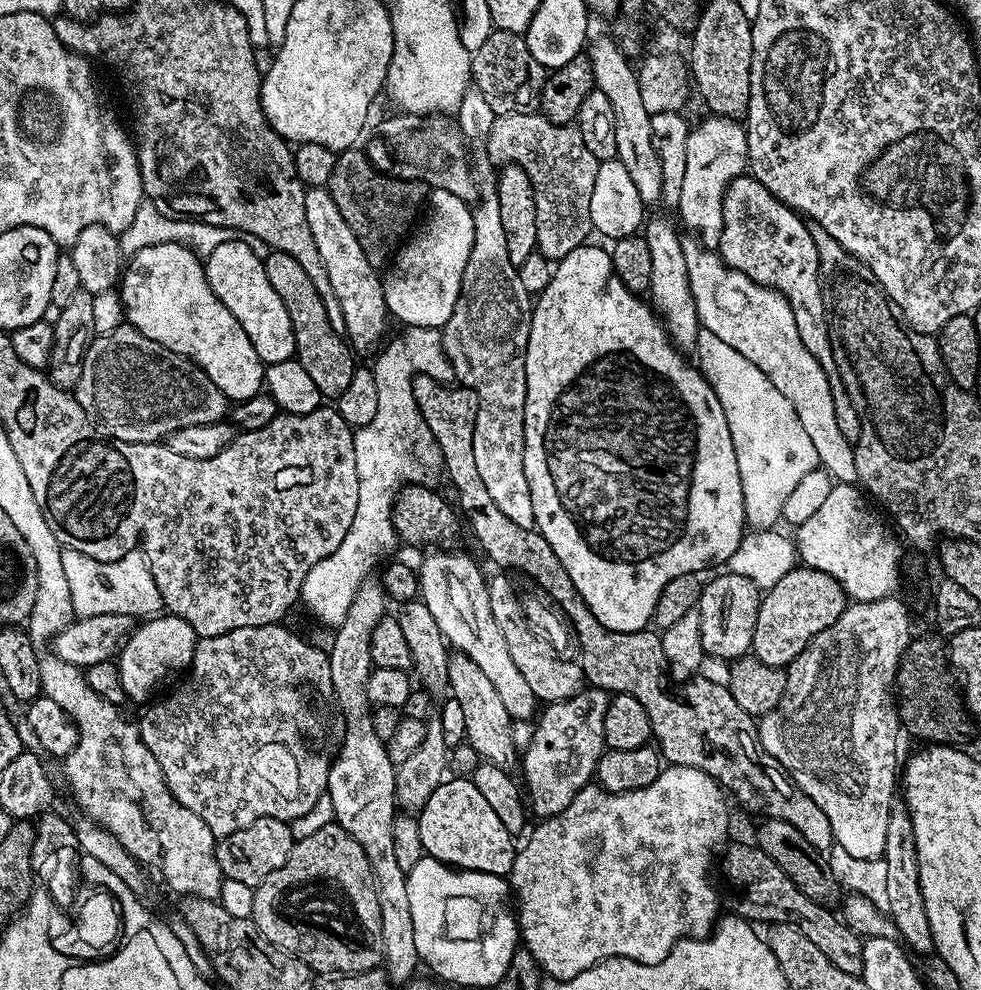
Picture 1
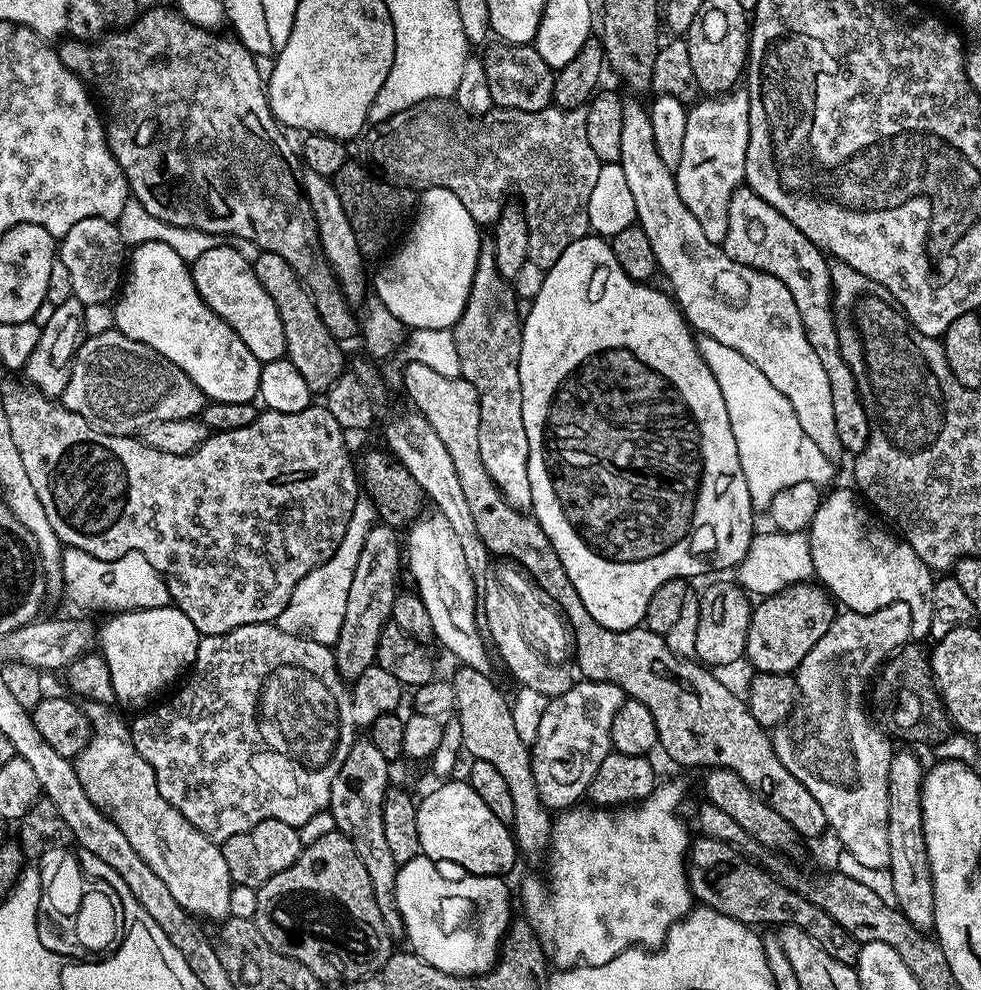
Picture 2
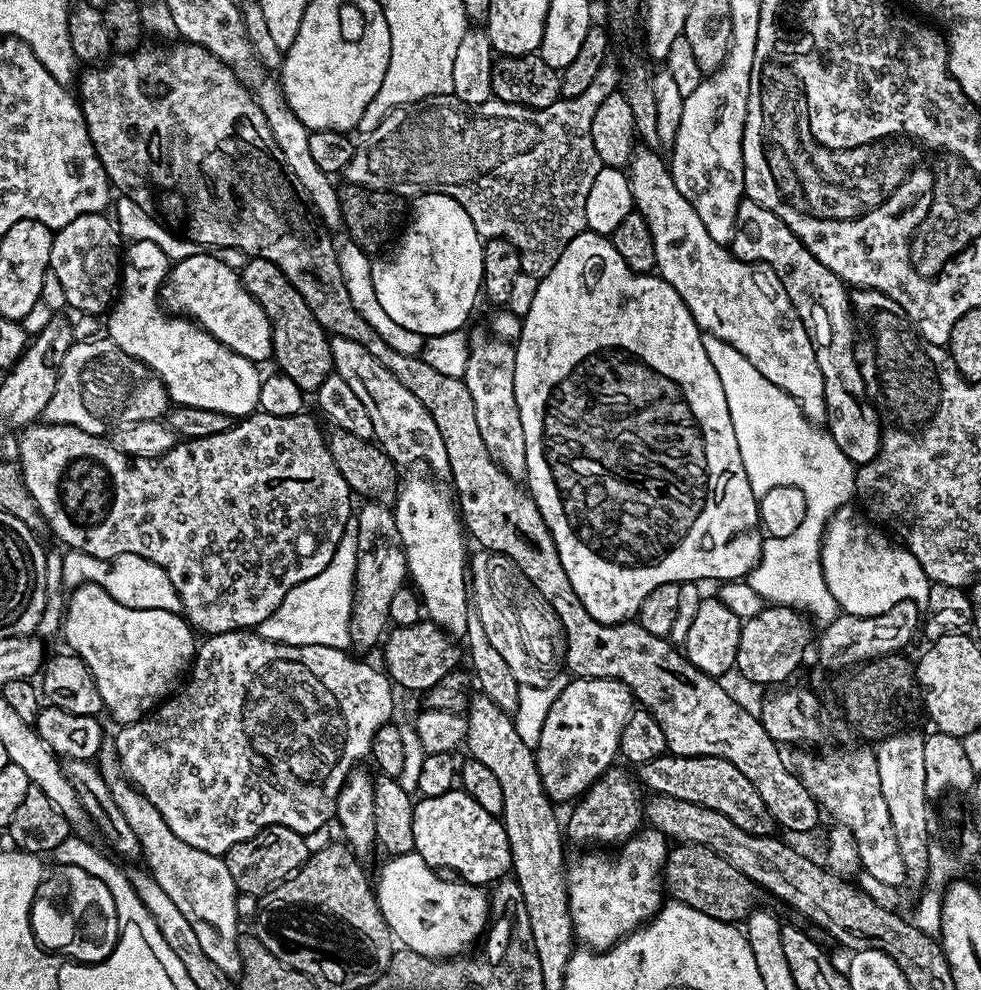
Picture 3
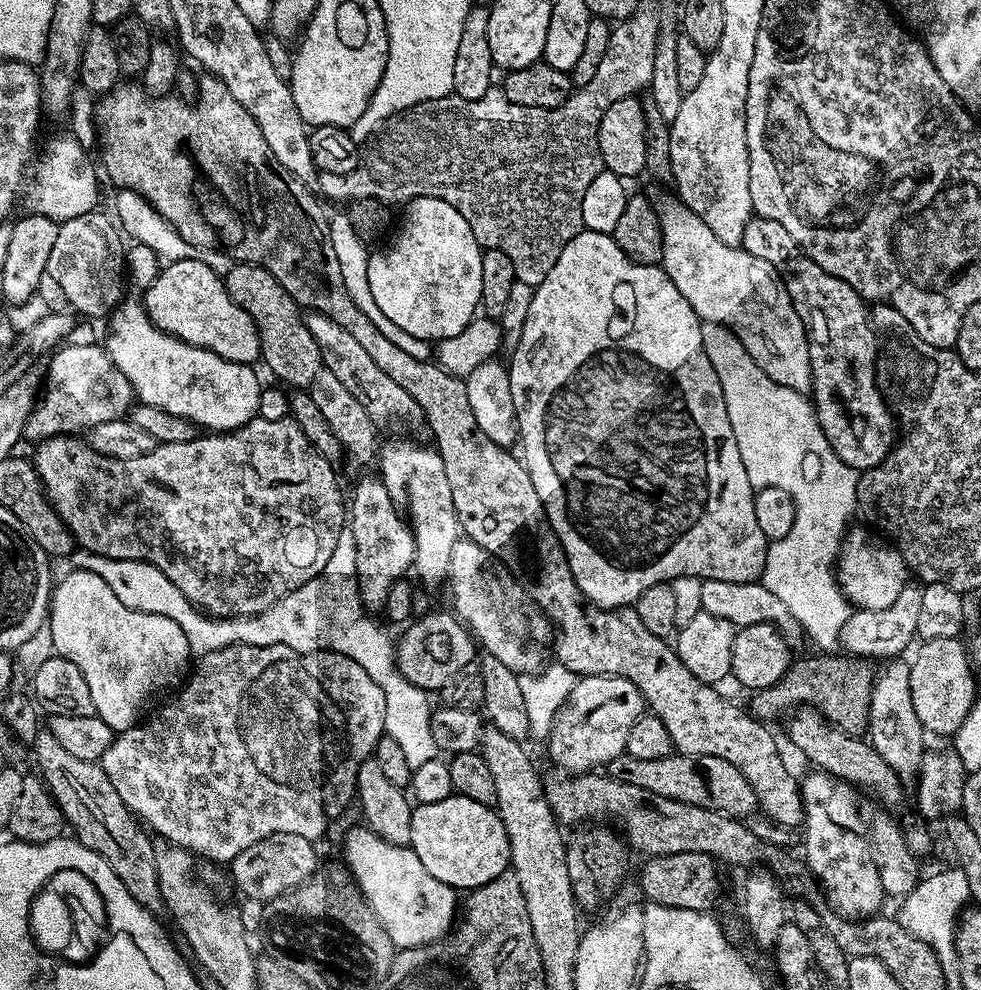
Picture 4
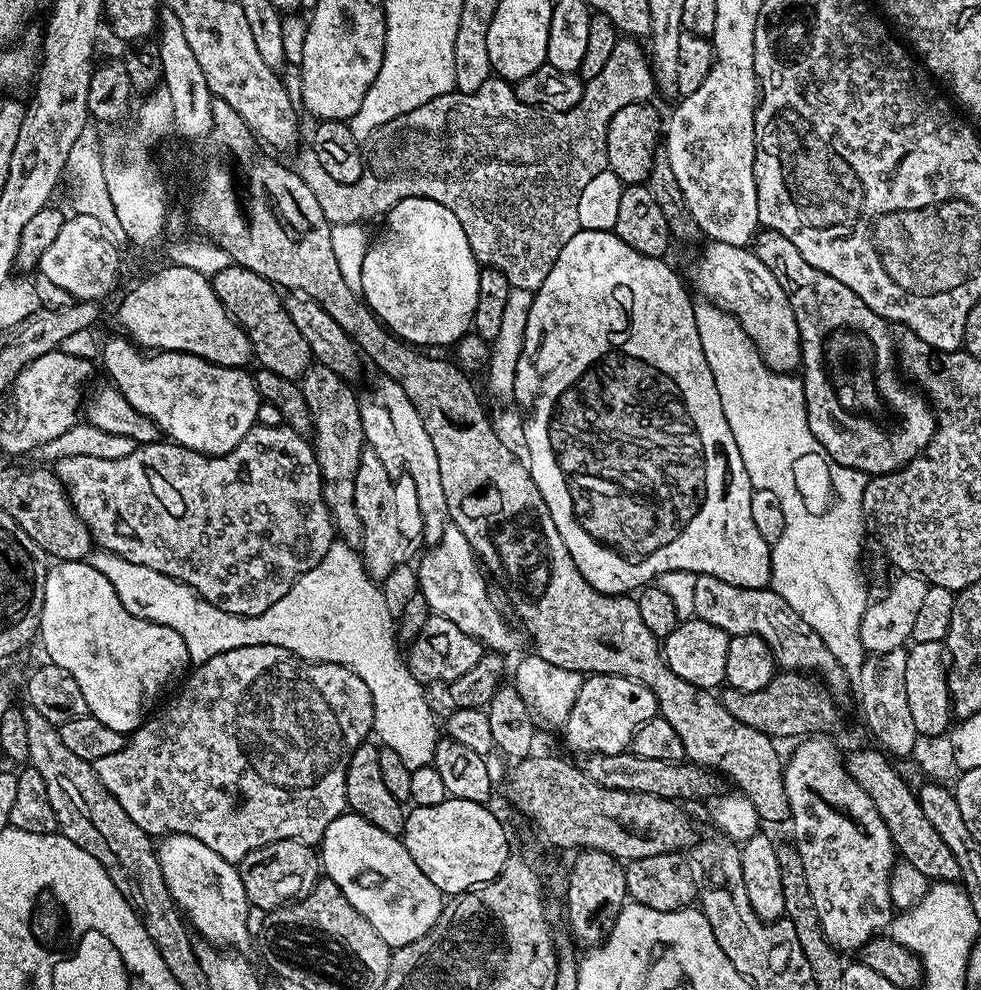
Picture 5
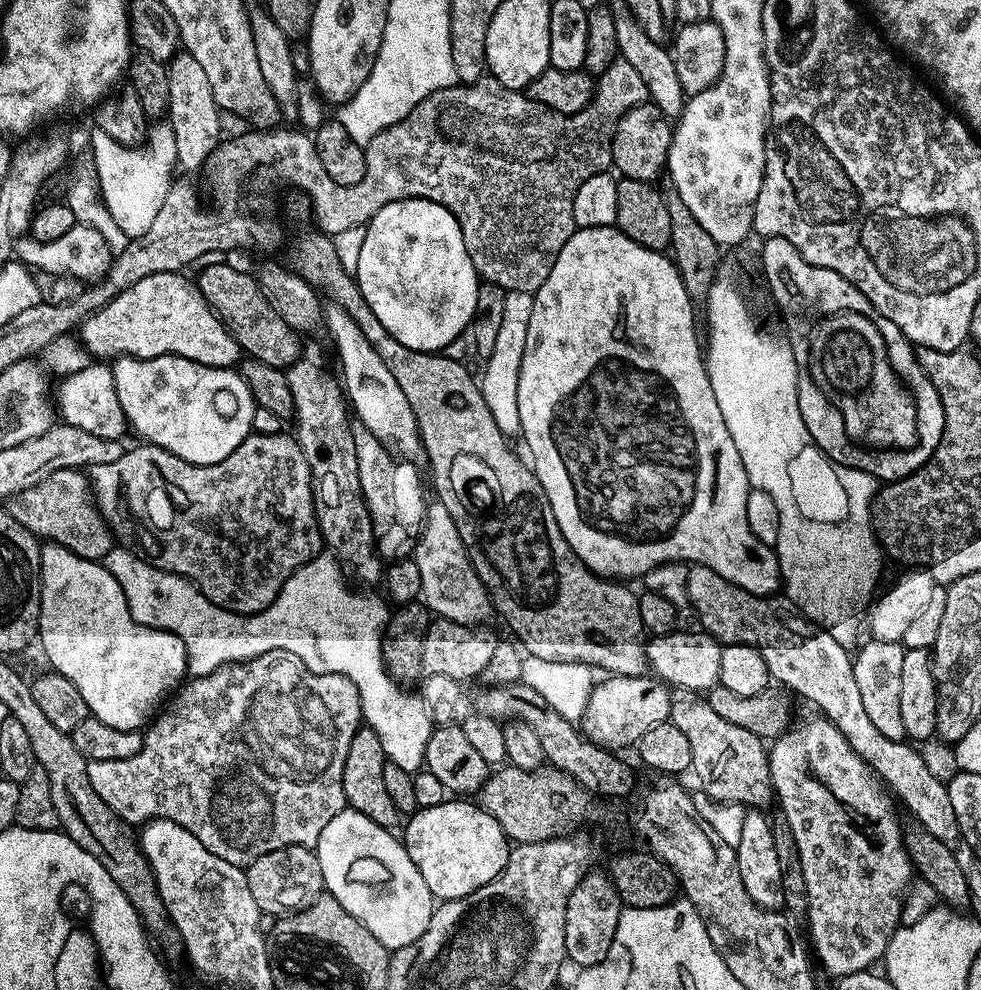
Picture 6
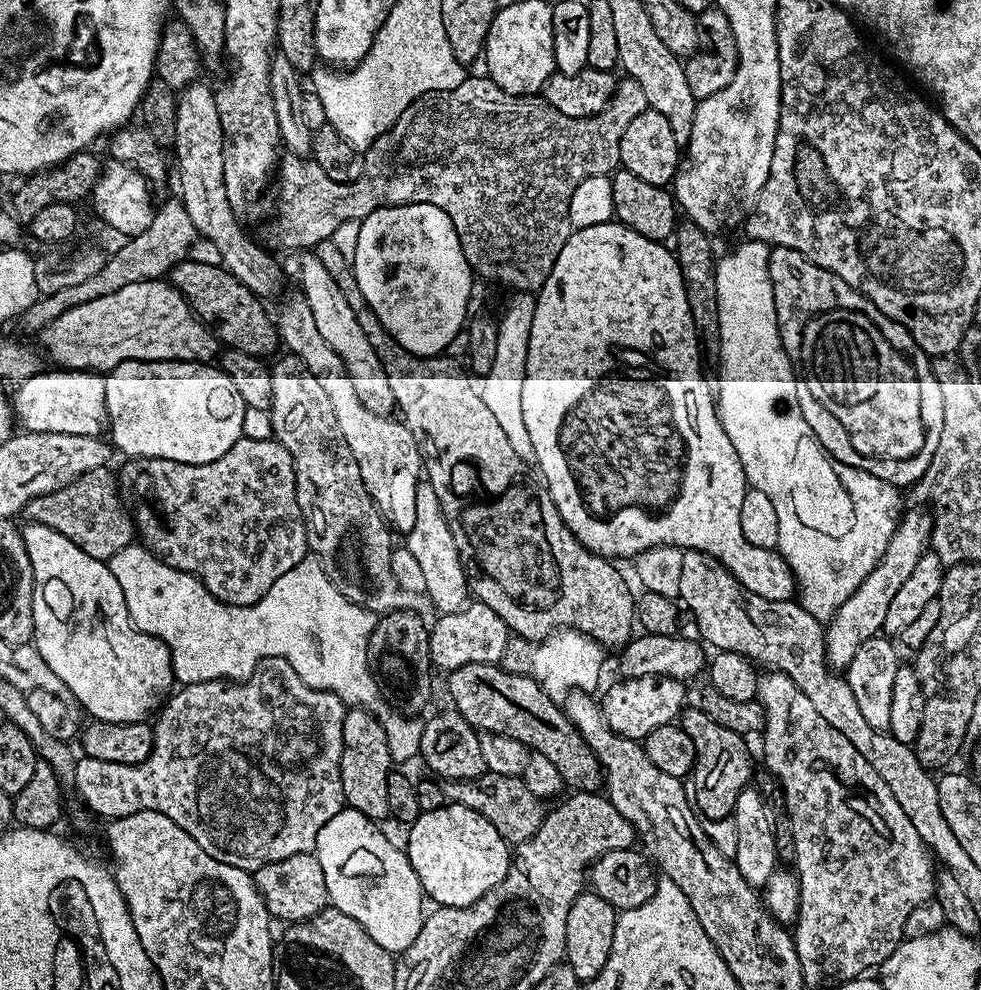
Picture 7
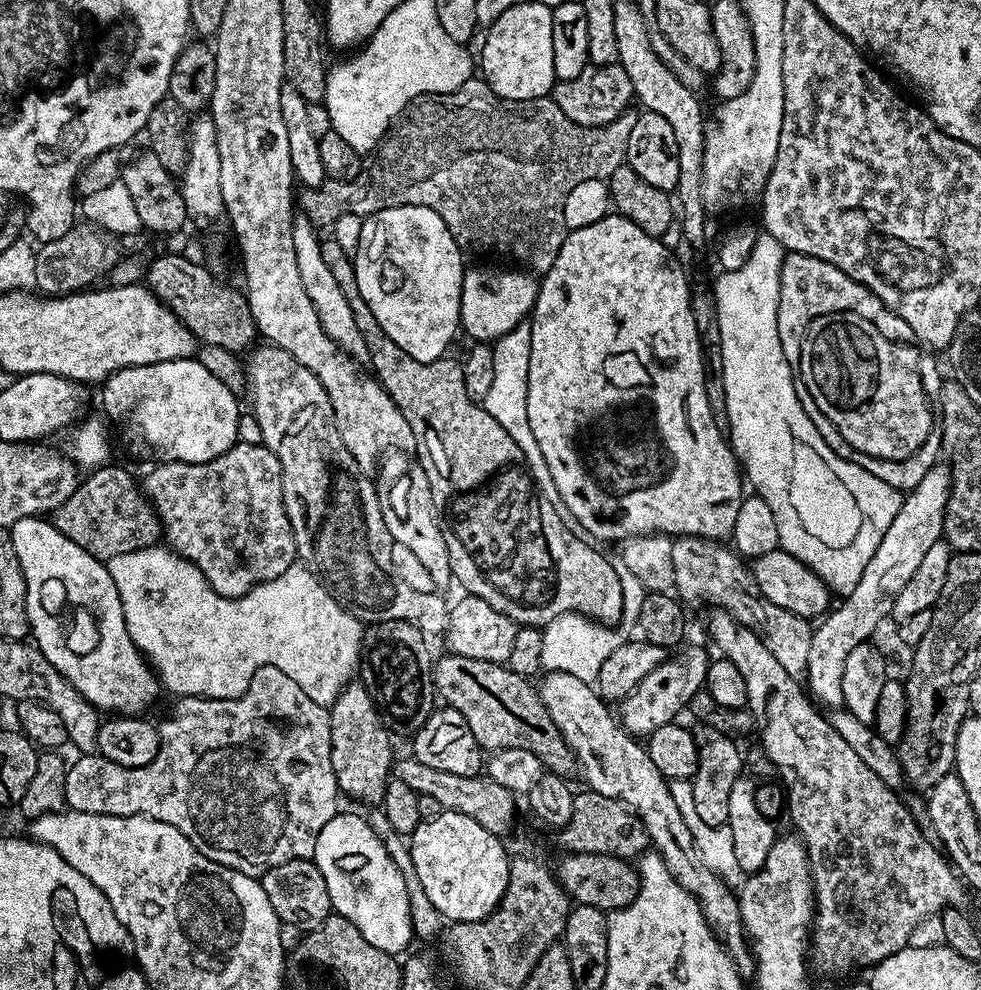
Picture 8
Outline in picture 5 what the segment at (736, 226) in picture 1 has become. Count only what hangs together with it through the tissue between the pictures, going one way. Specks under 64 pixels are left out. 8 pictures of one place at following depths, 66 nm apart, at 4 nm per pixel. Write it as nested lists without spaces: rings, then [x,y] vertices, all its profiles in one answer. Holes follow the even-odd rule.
[[[757,231],[754,237],[754,251],[759,260],[766,262],[770,274],[778,278],[782,290],[786,290],[788,301],[796,315],[800,331],[800,362],[802,373],[804,372],[804,376],[802,375],[804,401],[808,411],[808,425],[814,438],[822,442],[831,460],[865,473],[869,477],[897,472],[899,468],[909,464],[932,440],[936,432],[936,414],[932,411],[931,403],[915,387],[905,383],[901,373],[894,367],[894,332],[889,321],[874,314],[874,310],[870,310],[870,306],[866,306],[866,302],[862,302],[862,298],[858,298],[858,294],[850,290],[850,286],[842,286],[838,278],[830,278],[830,274],[822,274],[822,270],[810,266],[810,262],[806,262],[806,258],[798,254],[798,246],[794,246],[790,238],[782,238],[782,234],[777,232]],[[834,326],[864,328],[878,348],[878,354],[880,354],[878,372],[880,372],[882,390],[888,398],[896,398],[894,400],[896,408],[902,410],[906,416],[904,436],[902,438],[898,436],[896,452],[890,448],[888,440],[872,424],[850,418],[848,414],[842,414],[842,410],[838,408],[834,400],[834,394],[830,392],[830,386],[824,380],[824,374],[820,368],[820,338],[826,330]]]

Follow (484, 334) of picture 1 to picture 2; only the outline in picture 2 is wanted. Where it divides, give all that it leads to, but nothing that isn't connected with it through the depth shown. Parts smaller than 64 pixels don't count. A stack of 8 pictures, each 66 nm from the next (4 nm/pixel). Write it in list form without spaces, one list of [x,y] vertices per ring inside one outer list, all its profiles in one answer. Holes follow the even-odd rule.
[[[491,242],[481,243],[470,298],[452,333],[458,346],[458,358],[462,362],[460,376],[469,380],[480,395],[478,450],[482,450],[486,474],[490,474],[510,507],[528,510],[532,506],[532,495],[526,426],[522,422],[522,382],[518,378],[522,312],[516,309],[516,304],[515,287],[504,280],[502,274],[498,274],[494,246]]]

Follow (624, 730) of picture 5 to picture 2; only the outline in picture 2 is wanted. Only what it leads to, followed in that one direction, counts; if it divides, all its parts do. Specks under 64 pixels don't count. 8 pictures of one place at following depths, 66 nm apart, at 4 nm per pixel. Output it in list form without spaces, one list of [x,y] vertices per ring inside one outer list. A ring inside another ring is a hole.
[[[587,678],[577,679],[566,694],[549,699],[546,710],[542,710],[542,722],[538,722],[538,734],[530,751],[538,798],[542,798],[550,810],[571,809],[579,801],[576,799],[587,793],[598,766],[602,766],[602,758],[612,751],[610,724],[625,699],[616,684]]]

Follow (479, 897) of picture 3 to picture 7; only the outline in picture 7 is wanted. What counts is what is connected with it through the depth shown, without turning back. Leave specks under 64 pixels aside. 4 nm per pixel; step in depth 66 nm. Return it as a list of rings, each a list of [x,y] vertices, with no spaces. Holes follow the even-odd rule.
[[[345,806],[318,830],[314,854],[322,866],[322,874],[326,874],[331,907],[350,914],[378,946],[399,954],[405,952],[422,930],[426,897],[414,866],[410,866],[407,851],[380,828],[383,827],[366,818],[366,814]]]

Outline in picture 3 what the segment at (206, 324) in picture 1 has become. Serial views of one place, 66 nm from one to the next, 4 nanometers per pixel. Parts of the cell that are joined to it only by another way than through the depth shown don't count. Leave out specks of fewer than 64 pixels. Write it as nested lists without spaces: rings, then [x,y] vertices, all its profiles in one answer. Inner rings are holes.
[[[133,240],[123,249],[118,295],[106,316],[107,339],[114,341],[127,356],[145,364],[149,372],[155,372],[156,377],[168,389],[168,398],[173,405],[214,410],[218,414],[226,414],[233,418],[253,415],[260,407],[262,372],[256,369],[259,367],[253,361],[242,358],[242,354],[234,354],[234,350],[230,350],[227,344],[218,342],[218,338],[214,338],[199,324],[165,311],[161,296],[169,271],[170,258],[154,242]]]

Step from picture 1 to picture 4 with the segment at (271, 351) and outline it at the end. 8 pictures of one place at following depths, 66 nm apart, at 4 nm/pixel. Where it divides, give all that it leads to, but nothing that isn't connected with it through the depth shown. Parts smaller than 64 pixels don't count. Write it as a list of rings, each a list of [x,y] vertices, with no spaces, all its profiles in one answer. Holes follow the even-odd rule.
[[[176,258],[172,264],[163,265],[162,270],[157,271],[156,281],[148,288],[143,289],[143,297],[146,299],[148,317],[154,321],[156,327],[162,328],[166,334],[178,336],[188,344],[204,347],[214,354],[220,355],[224,360],[239,360],[241,362],[256,362],[260,360],[260,335],[250,318],[230,298],[226,290],[221,273],[212,272],[212,268],[206,261],[202,260],[184,260],[185,258]]]

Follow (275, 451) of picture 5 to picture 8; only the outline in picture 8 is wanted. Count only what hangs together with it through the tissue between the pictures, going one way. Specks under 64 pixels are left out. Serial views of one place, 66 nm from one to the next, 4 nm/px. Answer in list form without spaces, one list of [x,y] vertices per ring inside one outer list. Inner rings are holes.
[[[237,442],[233,444],[230,450],[226,450],[218,458],[207,460],[201,464],[160,462],[155,466],[157,468],[145,480],[142,480],[142,491],[155,508],[156,515],[160,517],[163,539],[166,541],[167,547],[171,548],[173,552],[178,553],[182,558],[186,558],[194,566],[198,566],[198,570],[202,570],[206,582],[210,582],[210,586],[219,596],[229,596],[230,598],[245,596],[251,588],[256,588],[262,582],[270,582],[274,578],[286,574],[286,570],[292,564],[297,563],[294,530],[290,524],[290,518],[286,514],[284,495],[282,494],[282,466],[274,453],[265,448],[263,444],[242,444]]]

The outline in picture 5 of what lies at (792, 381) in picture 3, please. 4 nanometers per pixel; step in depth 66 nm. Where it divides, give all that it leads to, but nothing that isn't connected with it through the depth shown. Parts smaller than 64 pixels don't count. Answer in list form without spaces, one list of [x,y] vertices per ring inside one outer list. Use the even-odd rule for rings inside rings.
[[[717,240],[704,245],[706,245],[704,256],[698,257],[688,268],[689,277],[687,276],[687,279],[690,284],[690,279],[692,279],[693,285],[691,284],[691,287],[694,292],[694,287],[696,287],[697,292],[695,292],[695,295],[703,298],[709,304],[717,304],[723,312],[729,312],[739,322],[742,330],[746,330],[746,334],[754,342],[756,352],[764,360],[764,365],[767,368],[772,369],[773,372],[795,373],[801,367],[800,331],[798,330],[796,315],[788,301],[786,290],[782,290],[778,278],[774,278],[774,274],[770,274],[766,262],[759,260],[751,247],[739,248]]]

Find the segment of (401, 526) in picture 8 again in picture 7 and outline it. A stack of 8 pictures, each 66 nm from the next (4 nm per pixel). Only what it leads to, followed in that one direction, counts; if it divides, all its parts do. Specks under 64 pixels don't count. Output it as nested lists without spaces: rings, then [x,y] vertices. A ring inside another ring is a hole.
[[[421,482],[412,496],[412,529],[408,532],[406,546],[426,573],[426,596],[431,607],[433,604],[442,614],[458,612],[465,607],[470,596],[467,569],[454,546],[453,534],[442,514],[438,494],[434,494],[434,486],[427,482]]]

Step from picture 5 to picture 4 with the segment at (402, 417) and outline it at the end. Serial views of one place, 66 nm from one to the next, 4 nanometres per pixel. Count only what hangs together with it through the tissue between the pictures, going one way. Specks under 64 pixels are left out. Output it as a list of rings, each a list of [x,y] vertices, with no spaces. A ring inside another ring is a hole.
[[[392,440],[384,449],[381,447],[379,449],[381,460],[380,468],[384,473],[382,473],[382,479],[384,485],[388,488],[388,491],[393,494],[399,494],[399,492],[405,492],[408,495],[408,512],[406,508],[406,516],[410,521],[410,531],[414,534],[414,542],[416,543],[416,563],[414,565],[414,572],[417,572],[422,579],[425,580],[428,584],[444,584],[448,578],[448,567],[451,562],[451,551],[454,549],[454,544],[456,540],[461,539],[462,533],[460,530],[460,523],[456,517],[456,511],[454,510],[454,494],[450,494],[450,482],[446,479],[446,466],[442,466],[442,458],[440,457],[439,452],[436,451],[435,447],[429,446],[428,448],[424,444],[415,444],[412,440]]]

